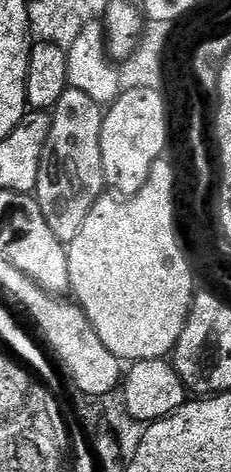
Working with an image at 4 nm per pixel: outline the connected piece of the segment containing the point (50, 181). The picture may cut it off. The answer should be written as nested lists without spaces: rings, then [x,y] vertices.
[[[68,88],[54,109],[50,111],[51,127],[49,128],[49,140],[45,140],[45,152],[41,156],[41,168],[37,176],[37,184],[34,188],[35,199],[41,204],[41,212],[48,222],[53,236],[64,244],[71,242],[81,232],[81,224],[85,224],[85,216],[97,204],[99,198],[104,197],[107,181],[105,180],[105,168],[101,164],[101,128],[105,110],[97,100],[87,96],[85,92]]]

